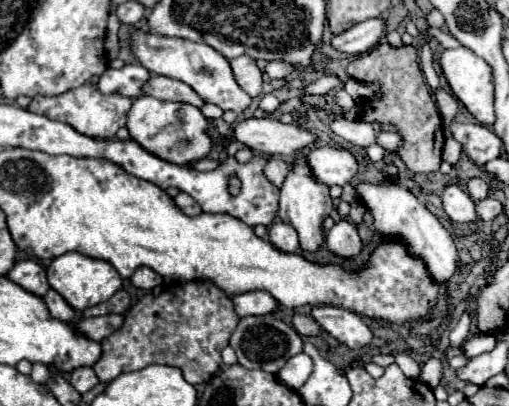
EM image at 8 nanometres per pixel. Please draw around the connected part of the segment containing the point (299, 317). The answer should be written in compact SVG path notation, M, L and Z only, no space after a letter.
M296 313L296 315L292 317L292 325L294 325L294 329L296 329L300 335L318 335L318 333L320 333L320 325L318 325L310 315Z

